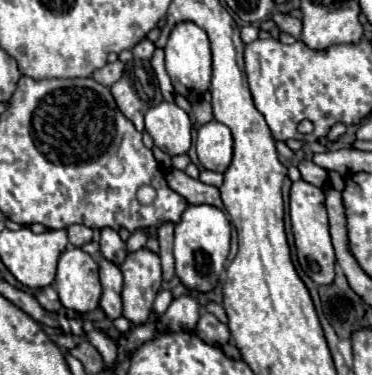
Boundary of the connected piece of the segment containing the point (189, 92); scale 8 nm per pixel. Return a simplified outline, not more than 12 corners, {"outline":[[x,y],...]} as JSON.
{"outline":[[176,24],[164,46],[174,92],[202,100],[212,80],[208,34]]}

